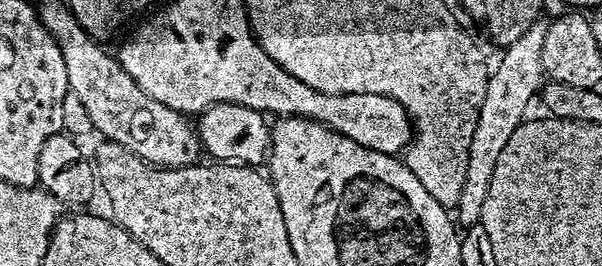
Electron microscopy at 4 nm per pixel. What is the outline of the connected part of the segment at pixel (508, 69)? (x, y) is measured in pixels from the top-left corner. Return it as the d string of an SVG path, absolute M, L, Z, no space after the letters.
M539 19L524 35L519 36L503 50L500 62L495 62L489 72L486 83L486 99L482 99L482 111L478 111L478 127L474 127L474 139L470 139L470 159L466 163L466 183L462 183L462 195L458 195L458 203L454 217L461 226L480 225L482 203L486 203L486 191L490 191L490 179L494 175L494 167L498 167L498 155L510 143L510 135L518 126L524 124L529 116L528 104L532 96L541 92L546 81L542 67L542 43L546 43L546 31L549 22Z

